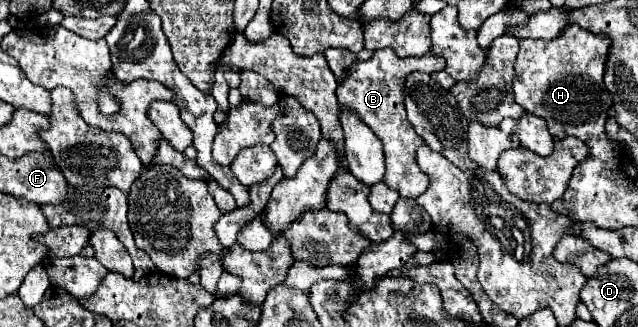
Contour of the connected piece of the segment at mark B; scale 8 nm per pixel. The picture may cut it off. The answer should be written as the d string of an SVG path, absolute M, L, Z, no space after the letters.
M380 49L372 55L372 59L356 61L352 67L348 67L344 79L338 83L336 95L340 111L356 113L360 121L364 121L384 143L384 155L386 155L384 183L390 189L396 189L400 197L416 199L430 185L428 175L416 165L416 149L424 141L406 119L406 111L402 105L404 79L412 71L440 71L440 69L444 69L444 59L440 59L438 55L426 53L422 57L400 59L392 49Z

